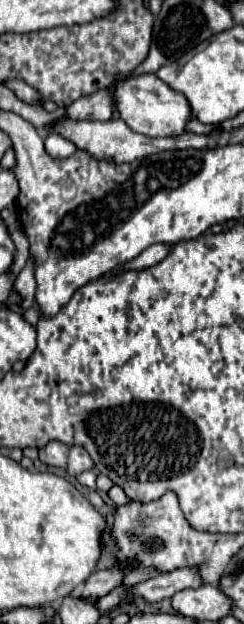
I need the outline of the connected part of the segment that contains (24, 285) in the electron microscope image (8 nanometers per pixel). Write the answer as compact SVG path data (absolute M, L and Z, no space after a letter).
M30 257L28 263L24 265L24 269L18 273L16 277L16 291L20 295L24 295L24 299L28 299L28 303L24 303L24 307L32 307L34 305L34 293L36 293L36 279L34 279L34 271L36 271L36 259Z

